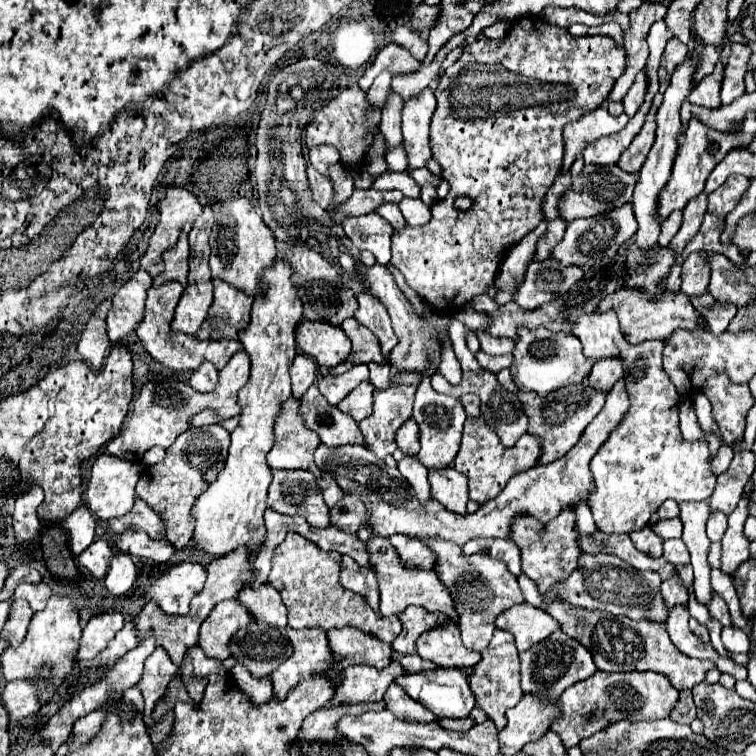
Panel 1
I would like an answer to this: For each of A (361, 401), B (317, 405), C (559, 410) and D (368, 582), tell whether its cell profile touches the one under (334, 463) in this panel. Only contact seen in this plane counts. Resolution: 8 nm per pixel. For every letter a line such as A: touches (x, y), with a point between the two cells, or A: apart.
A: apart
B: touches (341, 445)
C: touches (579, 436)
D: apart

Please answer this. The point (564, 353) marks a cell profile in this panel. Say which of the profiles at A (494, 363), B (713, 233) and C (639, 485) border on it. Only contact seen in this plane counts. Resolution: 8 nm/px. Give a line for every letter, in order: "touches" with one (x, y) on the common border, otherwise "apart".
A: touches (511, 360)
B: apart
C: touches (582, 347)

